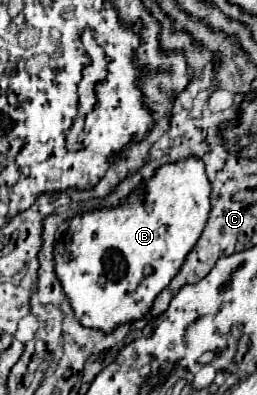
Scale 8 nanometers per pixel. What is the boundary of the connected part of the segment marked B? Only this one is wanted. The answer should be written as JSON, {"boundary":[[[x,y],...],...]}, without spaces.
{"boundary":[[[190,157],[180,163],[170,163],[158,169],[158,173],[146,181],[146,195],[156,211],[146,211],[144,201],[128,197],[126,203],[114,209],[100,209],[94,213],[84,213],[68,221],[66,243],[54,251],[56,255],[56,275],[64,287],[70,307],[80,321],[80,325],[98,329],[102,333],[112,333],[124,323],[132,323],[150,313],[154,299],[182,269],[186,255],[194,249],[200,233],[208,221],[210,213],[210,185],[204,173],[204,163]]]}

